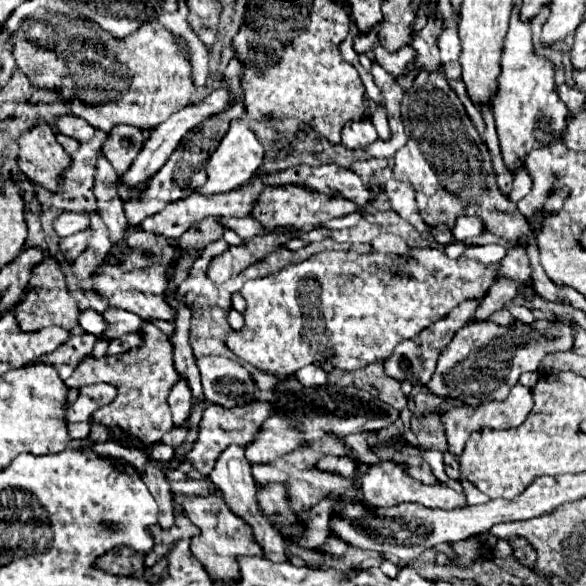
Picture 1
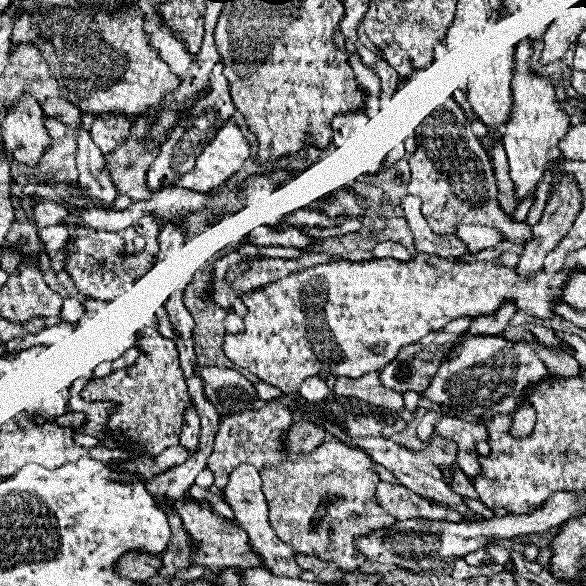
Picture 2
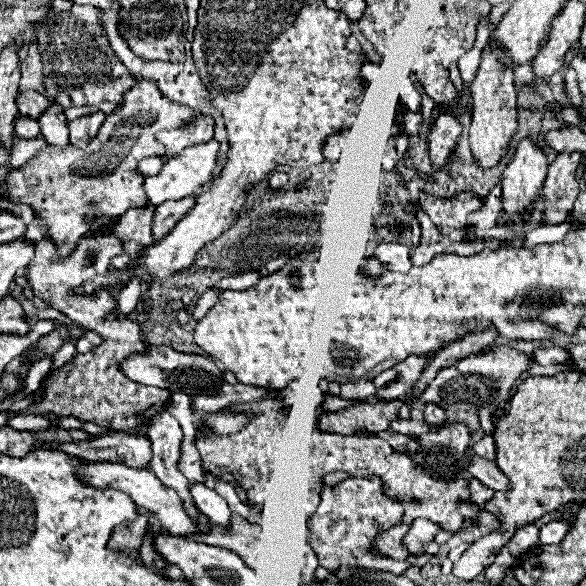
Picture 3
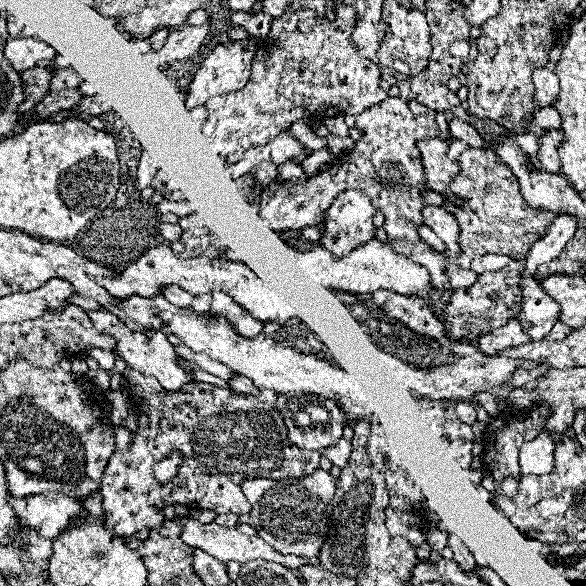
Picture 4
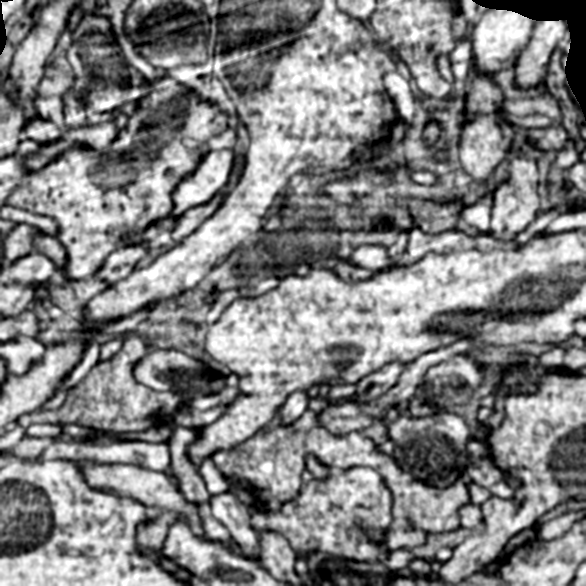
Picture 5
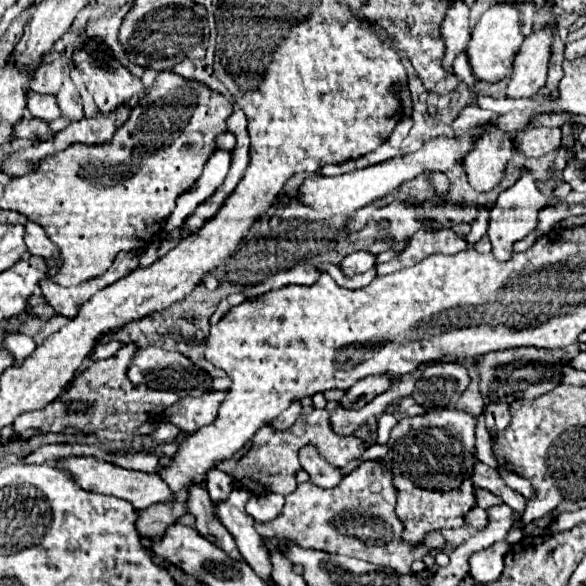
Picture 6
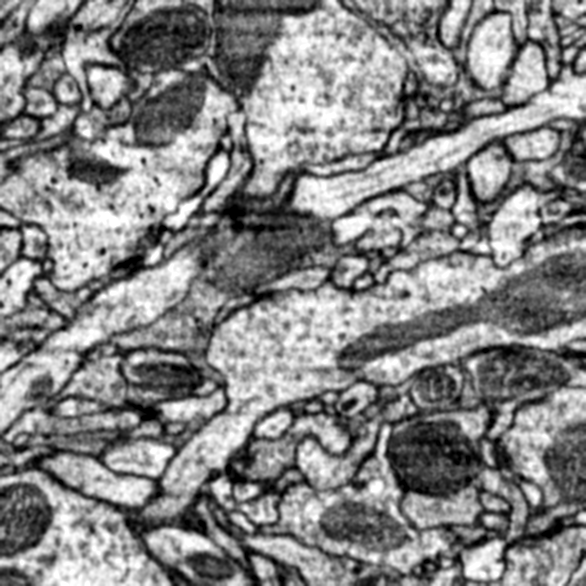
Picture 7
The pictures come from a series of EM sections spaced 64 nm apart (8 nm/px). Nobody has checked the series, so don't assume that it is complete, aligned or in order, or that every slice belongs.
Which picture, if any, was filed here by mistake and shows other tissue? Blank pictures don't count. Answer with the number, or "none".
4

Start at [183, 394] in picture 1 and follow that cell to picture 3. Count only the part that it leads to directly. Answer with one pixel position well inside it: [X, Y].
[166, 434]

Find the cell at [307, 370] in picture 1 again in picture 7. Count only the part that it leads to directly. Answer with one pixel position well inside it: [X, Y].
[273, 427]

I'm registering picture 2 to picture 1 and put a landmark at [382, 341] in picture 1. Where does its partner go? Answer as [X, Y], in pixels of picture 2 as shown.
[385, 345]

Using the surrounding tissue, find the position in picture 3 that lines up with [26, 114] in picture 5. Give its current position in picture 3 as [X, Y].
[1, 107]

